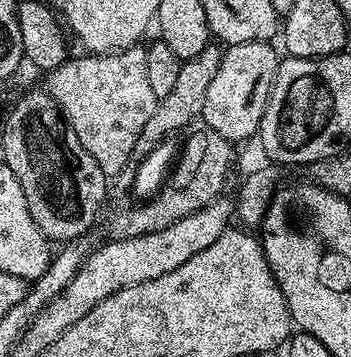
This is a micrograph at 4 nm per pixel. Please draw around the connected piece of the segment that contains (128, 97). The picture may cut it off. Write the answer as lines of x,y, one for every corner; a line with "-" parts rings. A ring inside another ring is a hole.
142,44
130,45
128,49
122,49
120,53
96,53
94,55
72,56
65,64
46,74
46,92
59,104
63,110
63,117
67,120
67,126
81,139
81,147
93,155
97,167
108,175
114,175
121,171
131,160
133,143
137,143
137,135
145,131
145,123
149,123
149,115
153,115
157,104
157,98
149,87
149,78
145,68
146,48

